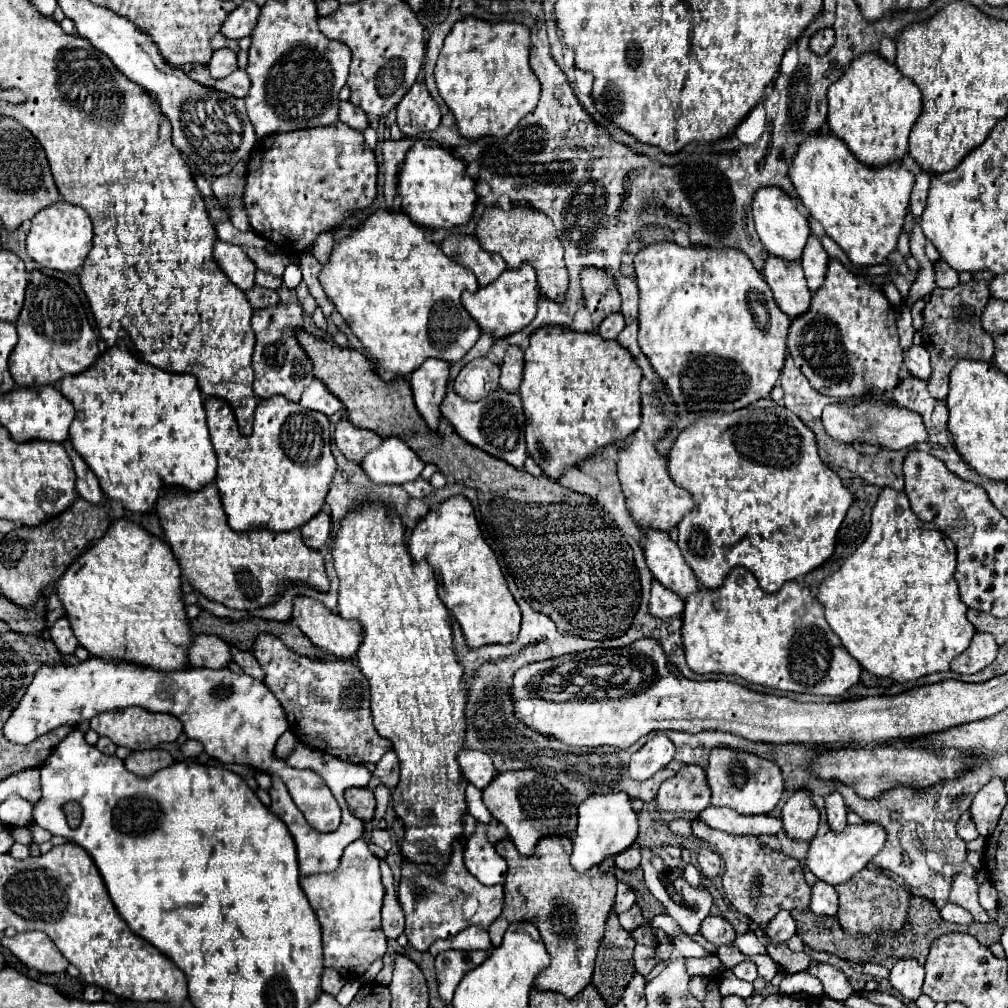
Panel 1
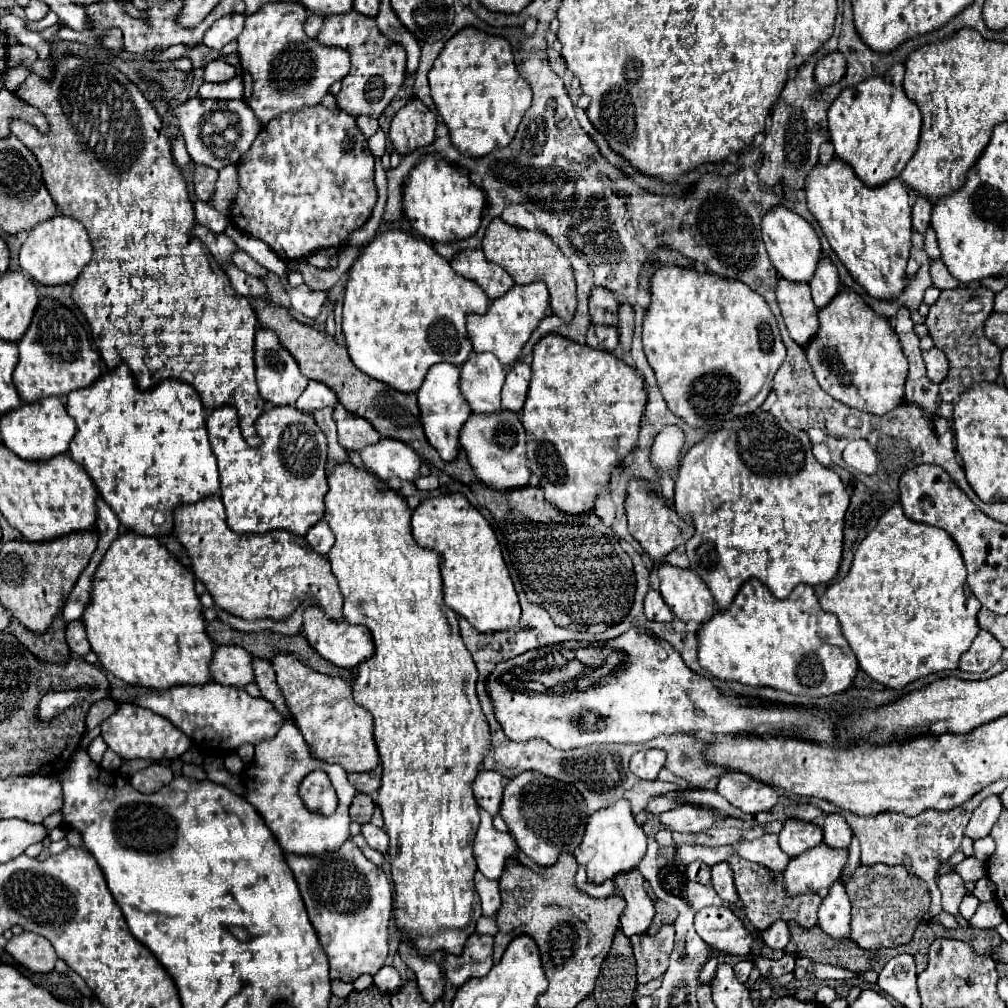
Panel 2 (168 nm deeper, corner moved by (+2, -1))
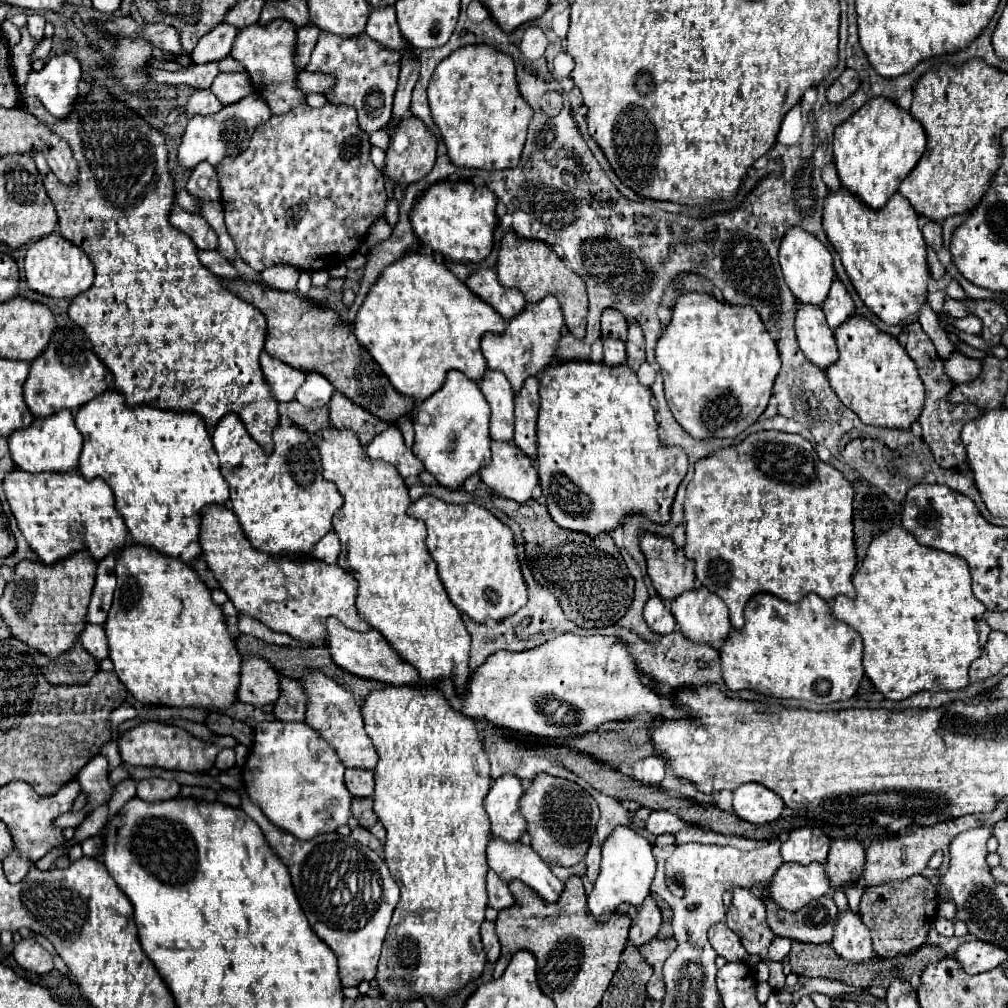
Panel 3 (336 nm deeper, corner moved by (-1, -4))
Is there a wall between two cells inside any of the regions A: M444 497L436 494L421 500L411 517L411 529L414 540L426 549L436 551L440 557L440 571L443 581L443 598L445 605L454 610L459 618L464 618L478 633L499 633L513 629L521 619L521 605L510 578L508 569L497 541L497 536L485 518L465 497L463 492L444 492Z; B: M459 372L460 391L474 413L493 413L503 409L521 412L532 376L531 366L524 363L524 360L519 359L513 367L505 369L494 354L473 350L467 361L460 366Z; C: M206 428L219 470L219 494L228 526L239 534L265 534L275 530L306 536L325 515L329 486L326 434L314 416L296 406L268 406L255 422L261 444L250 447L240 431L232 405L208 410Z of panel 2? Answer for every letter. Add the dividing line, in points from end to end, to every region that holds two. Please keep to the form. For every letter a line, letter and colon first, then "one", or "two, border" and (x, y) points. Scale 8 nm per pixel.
A: one
B: two, border (507, 369), (500, 391), (501, 409)
C: one

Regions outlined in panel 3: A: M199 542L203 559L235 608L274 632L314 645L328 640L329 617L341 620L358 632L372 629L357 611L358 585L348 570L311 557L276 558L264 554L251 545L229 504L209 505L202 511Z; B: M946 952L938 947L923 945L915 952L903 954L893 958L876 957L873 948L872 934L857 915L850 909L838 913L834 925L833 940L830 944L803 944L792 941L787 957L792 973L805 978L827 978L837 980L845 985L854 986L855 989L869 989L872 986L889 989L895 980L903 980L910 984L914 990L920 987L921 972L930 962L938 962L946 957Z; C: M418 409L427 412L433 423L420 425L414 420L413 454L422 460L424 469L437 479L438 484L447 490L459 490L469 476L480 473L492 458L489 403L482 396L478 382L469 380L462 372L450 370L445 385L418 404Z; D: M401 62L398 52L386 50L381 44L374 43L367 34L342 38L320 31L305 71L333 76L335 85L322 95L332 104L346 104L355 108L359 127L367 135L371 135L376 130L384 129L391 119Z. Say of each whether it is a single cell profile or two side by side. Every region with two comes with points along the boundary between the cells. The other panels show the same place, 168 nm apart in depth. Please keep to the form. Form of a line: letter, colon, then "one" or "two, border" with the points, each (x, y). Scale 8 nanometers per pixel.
A: one
B: two, border (831, 943), (830, 946), (838, 955), (857, 964), (869, 961), (875, 957)
C: one
D: one

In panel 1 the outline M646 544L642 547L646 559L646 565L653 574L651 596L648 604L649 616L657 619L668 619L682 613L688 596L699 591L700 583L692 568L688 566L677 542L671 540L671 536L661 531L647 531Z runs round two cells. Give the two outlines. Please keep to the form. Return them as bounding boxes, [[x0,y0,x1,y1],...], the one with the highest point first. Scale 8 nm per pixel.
[[642,531,698,601],[648,580,685,619]]

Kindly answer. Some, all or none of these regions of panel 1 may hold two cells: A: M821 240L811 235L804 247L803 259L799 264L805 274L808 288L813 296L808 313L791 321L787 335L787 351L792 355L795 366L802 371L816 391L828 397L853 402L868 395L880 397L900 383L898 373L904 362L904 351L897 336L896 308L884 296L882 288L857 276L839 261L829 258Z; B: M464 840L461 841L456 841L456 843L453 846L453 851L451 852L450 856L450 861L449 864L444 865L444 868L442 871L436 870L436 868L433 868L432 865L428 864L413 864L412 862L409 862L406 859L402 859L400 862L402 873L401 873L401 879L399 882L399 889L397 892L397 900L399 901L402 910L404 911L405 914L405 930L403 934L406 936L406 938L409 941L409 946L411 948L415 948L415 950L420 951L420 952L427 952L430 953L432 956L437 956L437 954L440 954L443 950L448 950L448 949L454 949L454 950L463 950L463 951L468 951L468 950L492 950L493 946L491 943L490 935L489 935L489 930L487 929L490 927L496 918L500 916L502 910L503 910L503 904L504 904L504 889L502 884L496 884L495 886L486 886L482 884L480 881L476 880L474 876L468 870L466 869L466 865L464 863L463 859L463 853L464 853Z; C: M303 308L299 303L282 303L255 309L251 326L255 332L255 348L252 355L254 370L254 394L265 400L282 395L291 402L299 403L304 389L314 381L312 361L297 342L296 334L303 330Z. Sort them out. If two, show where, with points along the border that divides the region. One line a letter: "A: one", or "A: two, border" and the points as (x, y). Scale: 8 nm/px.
A: two, border (831, 258), (827, 265), (827, 272), (823, 283), (812, 292)
B: two, border (486, 929), (479, 925), (469, 925), (454, 935), (436, 939), (427, 950)
C: one

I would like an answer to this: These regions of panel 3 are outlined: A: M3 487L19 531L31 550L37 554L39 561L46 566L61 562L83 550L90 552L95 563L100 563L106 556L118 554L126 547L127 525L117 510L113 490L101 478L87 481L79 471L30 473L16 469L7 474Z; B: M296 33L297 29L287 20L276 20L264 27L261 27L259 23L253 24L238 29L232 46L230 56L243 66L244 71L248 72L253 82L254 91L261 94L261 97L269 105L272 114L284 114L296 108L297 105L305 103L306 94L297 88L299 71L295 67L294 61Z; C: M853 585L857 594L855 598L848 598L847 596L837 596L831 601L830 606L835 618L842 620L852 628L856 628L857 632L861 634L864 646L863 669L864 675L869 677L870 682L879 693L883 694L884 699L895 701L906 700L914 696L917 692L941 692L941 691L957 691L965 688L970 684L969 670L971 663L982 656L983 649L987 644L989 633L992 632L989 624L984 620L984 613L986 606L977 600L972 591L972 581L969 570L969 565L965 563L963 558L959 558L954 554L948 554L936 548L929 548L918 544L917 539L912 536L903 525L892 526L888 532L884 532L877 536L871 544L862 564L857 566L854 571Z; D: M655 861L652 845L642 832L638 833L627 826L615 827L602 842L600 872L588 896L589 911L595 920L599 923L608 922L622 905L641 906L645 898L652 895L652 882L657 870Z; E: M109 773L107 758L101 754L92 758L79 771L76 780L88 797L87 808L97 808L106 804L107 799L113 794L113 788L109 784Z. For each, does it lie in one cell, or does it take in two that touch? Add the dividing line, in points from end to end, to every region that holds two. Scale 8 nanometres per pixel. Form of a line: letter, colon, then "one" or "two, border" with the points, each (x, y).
A: one
B: one
C: one
D: one
E: one

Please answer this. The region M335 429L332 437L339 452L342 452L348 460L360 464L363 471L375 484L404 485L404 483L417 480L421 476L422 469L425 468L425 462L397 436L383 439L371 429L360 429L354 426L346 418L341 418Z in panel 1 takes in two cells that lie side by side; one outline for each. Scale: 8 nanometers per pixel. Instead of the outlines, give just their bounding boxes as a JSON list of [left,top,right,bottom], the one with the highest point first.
[[333,418,383,464],[360,436,425,485]]

